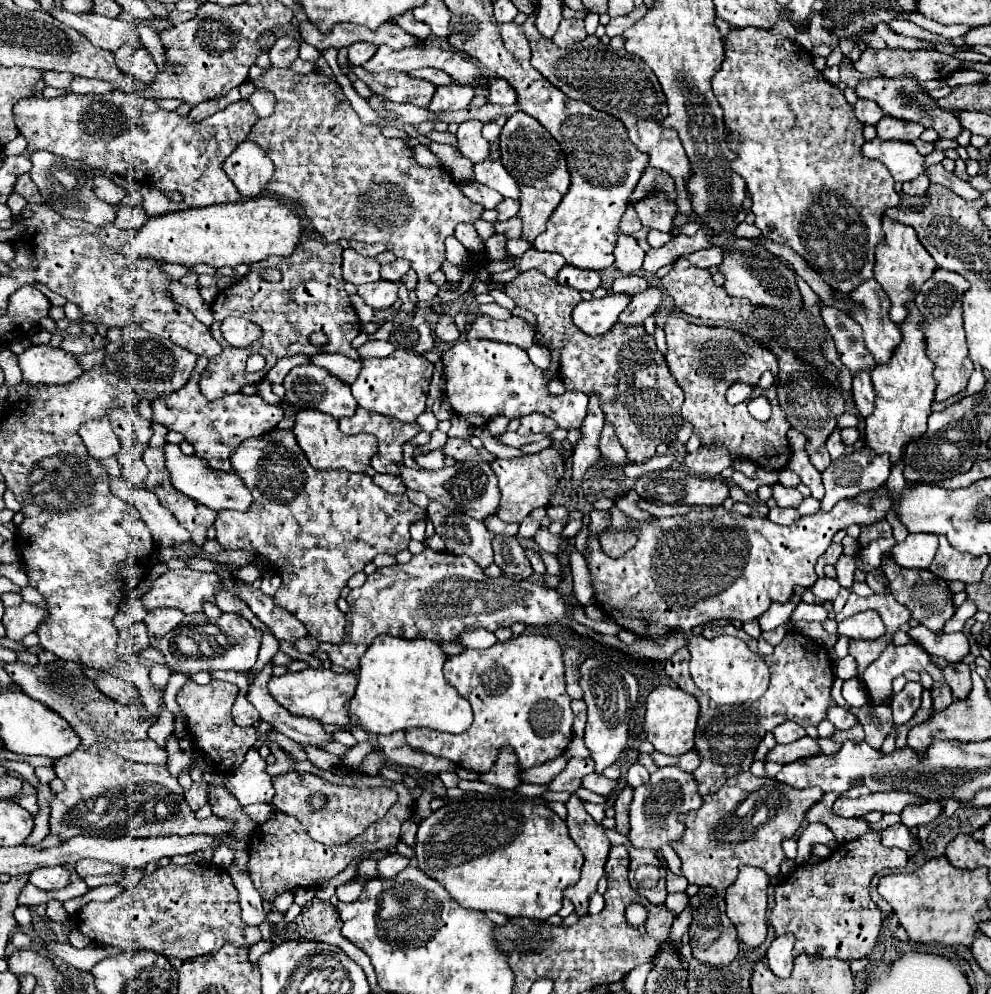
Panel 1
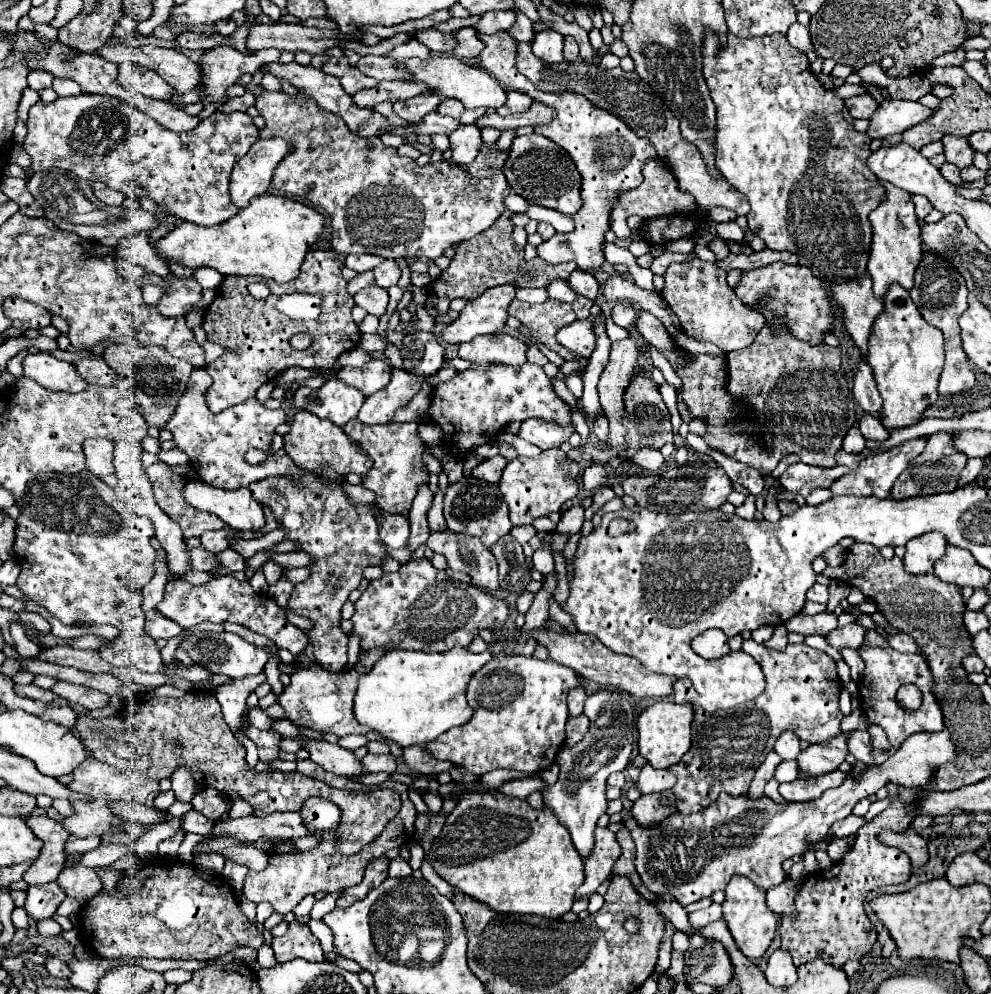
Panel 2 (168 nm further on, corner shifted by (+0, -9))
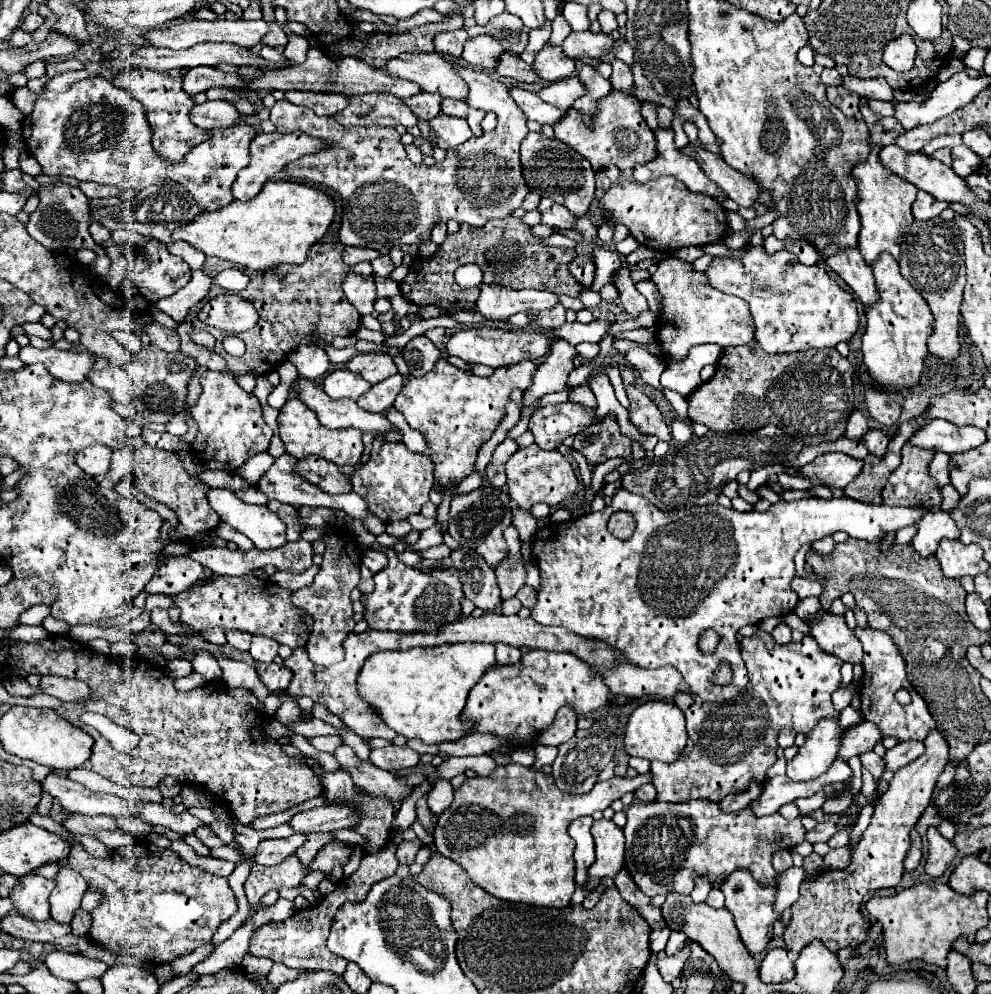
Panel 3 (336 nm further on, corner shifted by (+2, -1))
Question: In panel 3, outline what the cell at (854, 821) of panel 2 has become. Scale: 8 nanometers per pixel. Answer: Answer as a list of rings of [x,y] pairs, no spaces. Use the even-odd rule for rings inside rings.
[[[824,822],[824,824],[818,824],[814,830],[806,832],[806,842],[810,844],[816,844],[816,842],[826,842],[832,834],[836,832],[836,824],[834,822]]]

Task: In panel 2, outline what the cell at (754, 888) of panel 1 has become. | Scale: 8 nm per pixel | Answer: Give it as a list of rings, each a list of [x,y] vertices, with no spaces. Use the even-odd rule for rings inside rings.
[[[732,876],[724,894],[726,894],[726,900],[722,904],[724,920],[730,928],[730,934],[736,940],[740,952],[750,960],[762,958],[776,932],[776,916],[766,904],[766,892],[760,886],[756,886],[752,880],[748,880],[746,876]]]

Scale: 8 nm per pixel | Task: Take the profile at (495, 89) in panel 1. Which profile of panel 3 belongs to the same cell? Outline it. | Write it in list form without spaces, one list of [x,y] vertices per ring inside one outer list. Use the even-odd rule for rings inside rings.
[[[512,88],[510,90],[510,96],[518,104],[518,108],[526,114],[528,120],[554,126],[556,122],[560,122],[566,116],[564,110],[560,110],[560,108],[556,108],[556,106],[540,100],[538,94],[534,94],[534,92],[520,90],[520,88]]]

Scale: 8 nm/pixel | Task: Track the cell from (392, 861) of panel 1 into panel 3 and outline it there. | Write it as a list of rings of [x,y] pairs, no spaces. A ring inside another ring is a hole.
[[[418,838],[412,840],[412,842],[400,842],[398,844],[398,852],[396,852],[398,862],[400,864],[412,864],[414,862],[414,856],[416,856],[416,852],[420,848],[422,848],[422,842]]]

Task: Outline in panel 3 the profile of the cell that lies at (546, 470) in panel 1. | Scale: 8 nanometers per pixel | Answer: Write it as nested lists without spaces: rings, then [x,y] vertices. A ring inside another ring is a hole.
[[[536,444],[528,448],[516,450],[510,460],[506,462],[506,476],[508,476],[508,494],[518,502],[520,508],[530,510],[536,502],[544,502],[548,506],[558,506],[562,500],[570,498],[578,488],[578,478],[574,466],[562,456],[558,450],[546,452]]]

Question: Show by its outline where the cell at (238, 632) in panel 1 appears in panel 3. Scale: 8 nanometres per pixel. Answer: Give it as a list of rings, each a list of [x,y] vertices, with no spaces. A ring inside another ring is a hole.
[[[254,636],[250,652],[252,652],[252,658],[258,662],[274,662],[278,654],[278,642],[266,636]]]

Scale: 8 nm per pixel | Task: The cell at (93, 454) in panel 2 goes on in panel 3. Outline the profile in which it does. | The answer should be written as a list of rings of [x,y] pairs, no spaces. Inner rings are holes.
[[[92,444],[76,454],[76,464],[90,476],[104,476],[110,466],[112,450],[102,444]]]

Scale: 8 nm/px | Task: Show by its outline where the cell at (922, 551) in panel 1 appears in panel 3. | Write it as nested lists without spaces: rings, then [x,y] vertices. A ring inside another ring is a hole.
[[[942,510],[926,512],[916,524],[918,524],[918,534],[914,536],[912,544],[920,556],[934,554],[942,538],[950,538],[950,540],[960,538],[960,530],[954,518]]]

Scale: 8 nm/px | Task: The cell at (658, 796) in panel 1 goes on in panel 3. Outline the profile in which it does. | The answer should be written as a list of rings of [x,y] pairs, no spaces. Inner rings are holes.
[[[652,784],[640,786],[634,794],[636,794],[636,800],[640,800],[640,802],[654,802],[656,800],[656,792],[654,792]]]

